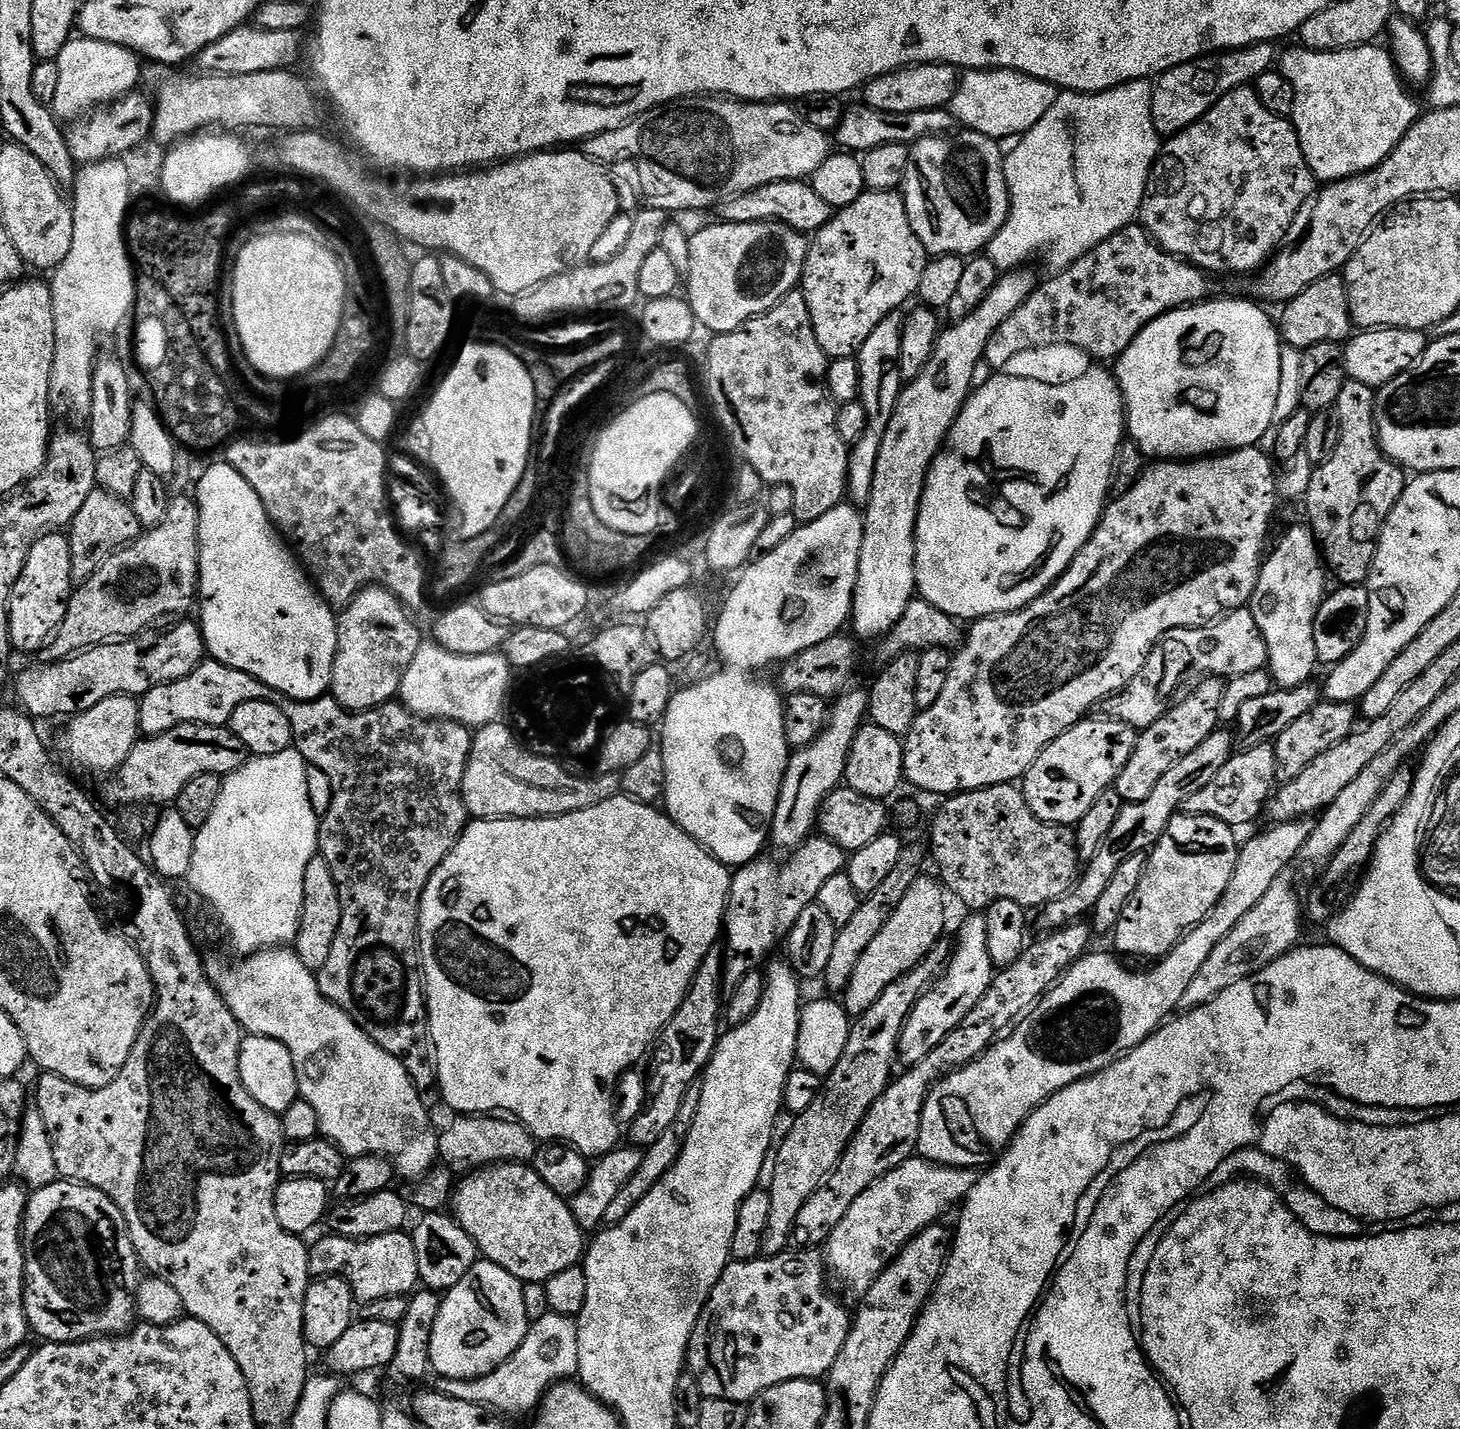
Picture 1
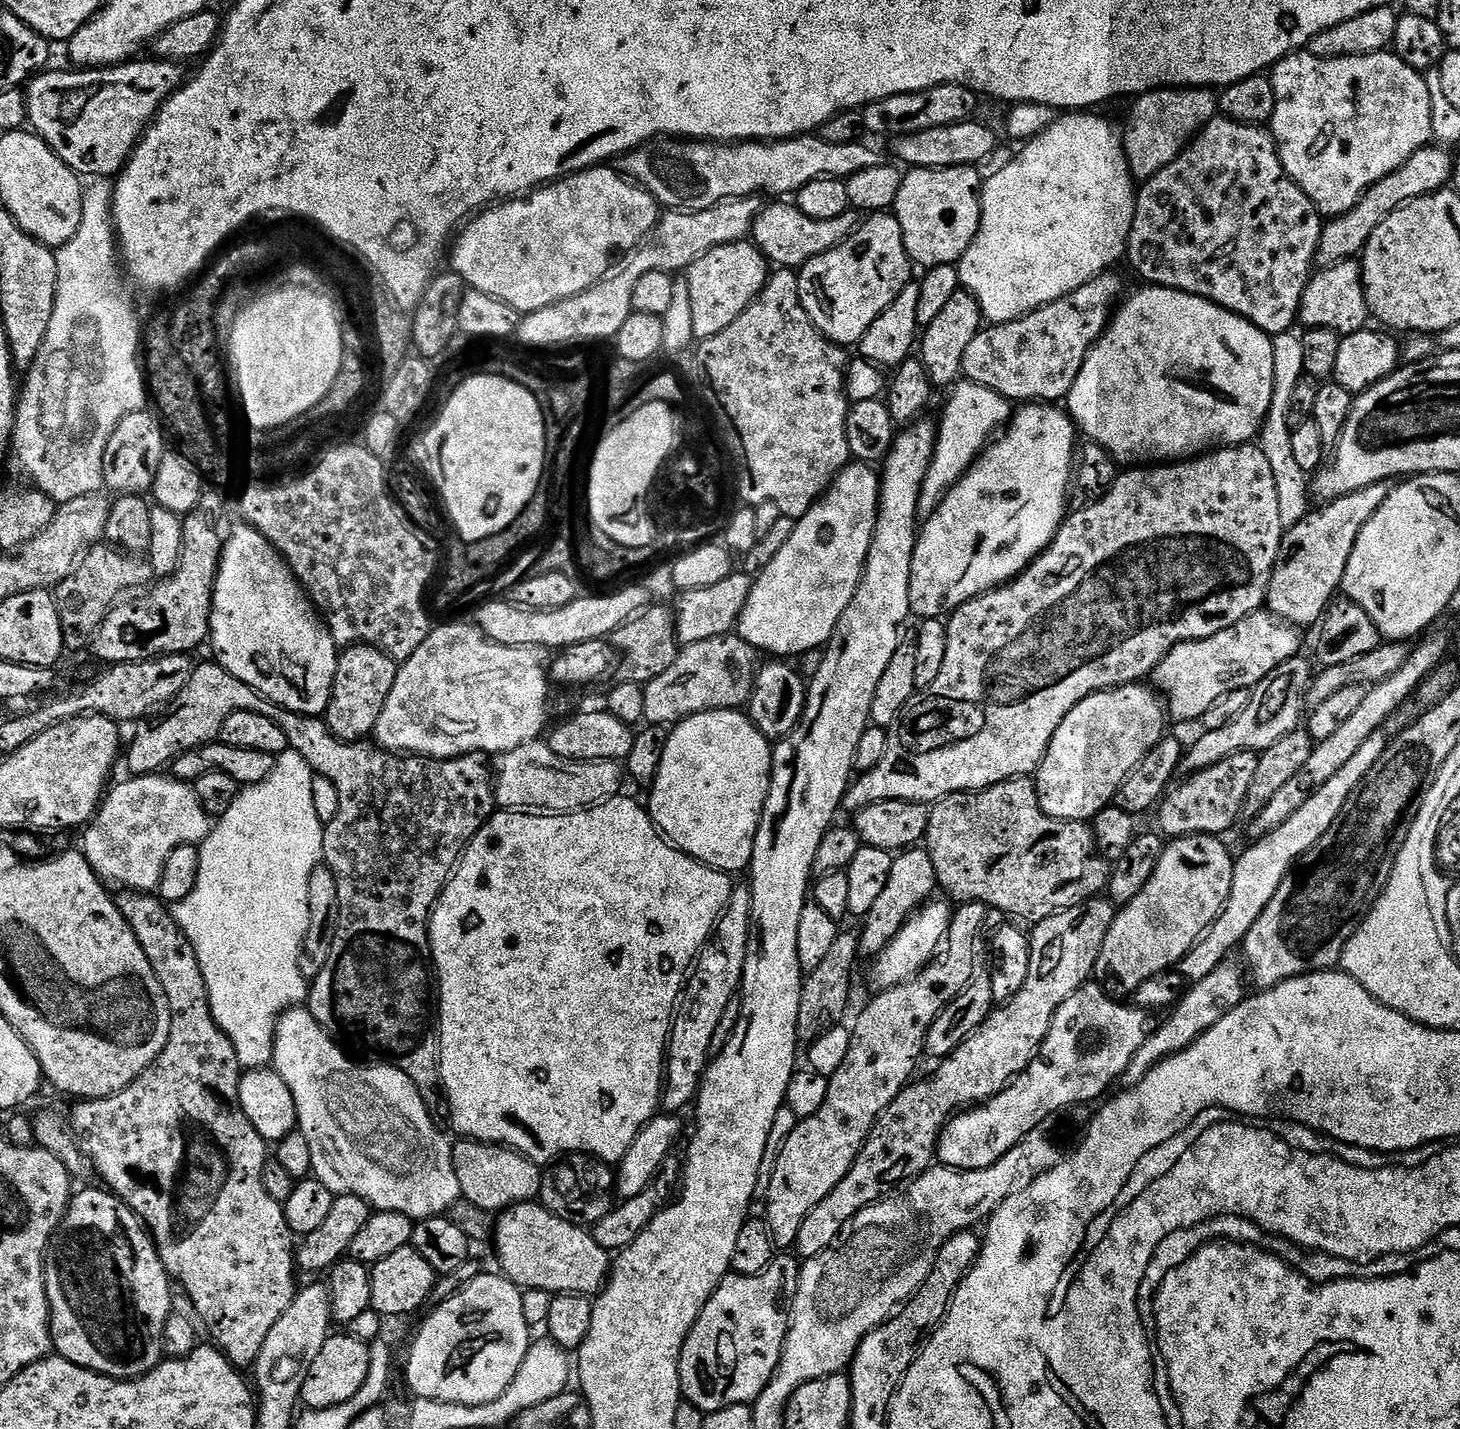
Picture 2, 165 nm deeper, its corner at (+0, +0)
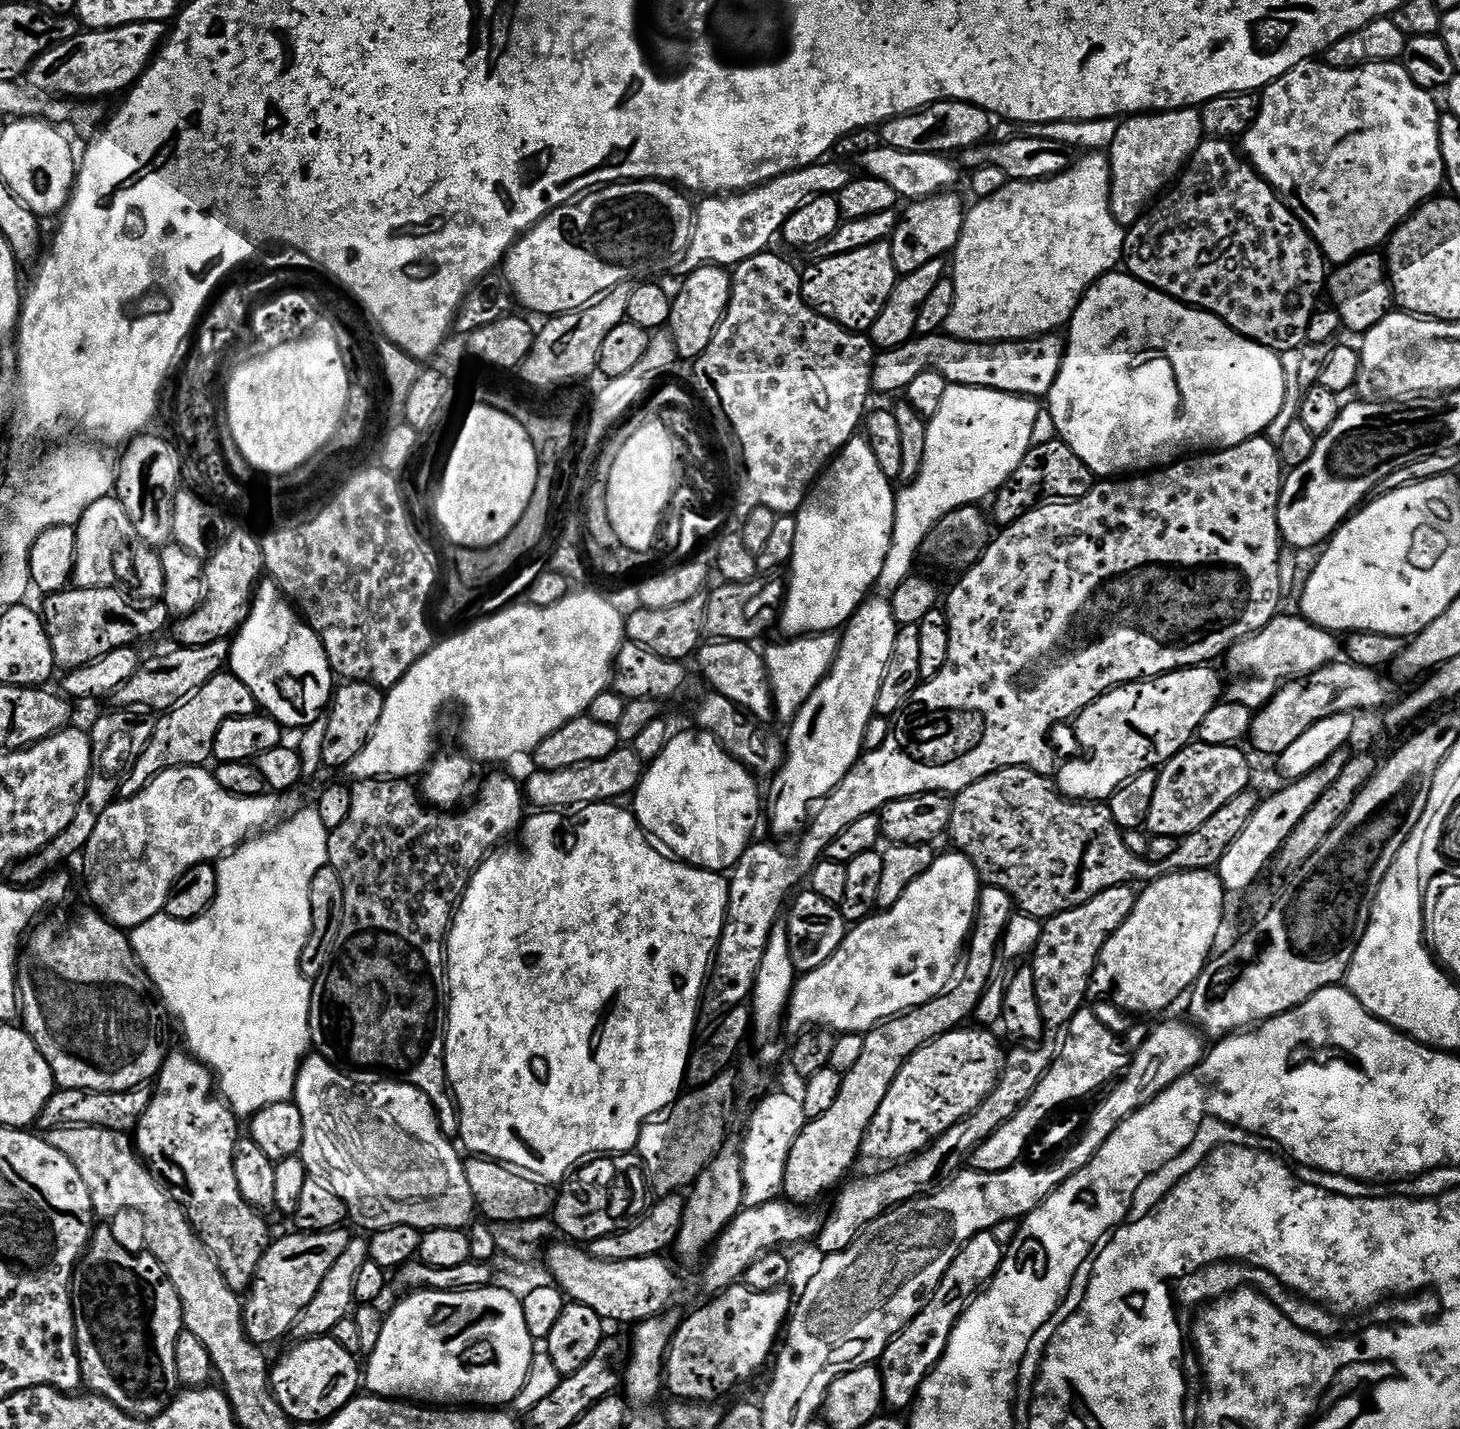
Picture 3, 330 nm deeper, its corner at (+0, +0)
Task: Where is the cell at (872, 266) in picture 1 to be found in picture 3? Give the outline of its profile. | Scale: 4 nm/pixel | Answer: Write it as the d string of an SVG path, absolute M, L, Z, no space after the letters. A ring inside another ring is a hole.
M891 243L862 246L862 250L854 250L850 254L825 256L817 261L817 264L810 265L808 269L805 267L802 272L805 300L811 304L813 310L830 318L835 324L840 324L851 332L867 333L874 326L878 314L882 314L882 306L886 306L898 279Z

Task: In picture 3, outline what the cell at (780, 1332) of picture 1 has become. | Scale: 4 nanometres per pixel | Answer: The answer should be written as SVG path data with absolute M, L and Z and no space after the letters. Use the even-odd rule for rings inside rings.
M743 1282L731 1284L725 1292L715 1293L709 1304L704 1304L693 1316L684 1320L681 1328L675 1329L672 1343L668 1346L664 1362L663 1383L673 1392L673 1397L684 1402L716 1402L719 1396L748 1380L768 1360L768 1355L777 1347L785 1331L788 1317L794 1307L794 1296L787 1287L769 1292L753 1292Z

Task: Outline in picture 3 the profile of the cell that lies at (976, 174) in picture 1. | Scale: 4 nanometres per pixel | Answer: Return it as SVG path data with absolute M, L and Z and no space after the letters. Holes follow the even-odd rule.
M945 190L937 196L928 196L925 200L913 200L907 205L904 216L899 217L896 230L890 237L894 266L900 276L909 276L918 266L926 266L926 262L947 257L955 249L958 238L962 234L966 204L958 197Z

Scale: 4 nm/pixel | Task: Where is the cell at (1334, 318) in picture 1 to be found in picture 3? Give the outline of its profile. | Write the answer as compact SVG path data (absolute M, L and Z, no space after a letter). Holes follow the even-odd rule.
M1373 250L1362 256L1355 256L1350 262L1333 267L1326 280L1326 296L1332 299L1329 300L1331 307L1338 310L1340 323L1347 331L1349 328L1350 331L1357 332L1357 334L1369 332L1374 325L1382 322L1382 318L1386 318L1394 308L1392 281L1388 279L1388 266L1385 257L1379 251Z

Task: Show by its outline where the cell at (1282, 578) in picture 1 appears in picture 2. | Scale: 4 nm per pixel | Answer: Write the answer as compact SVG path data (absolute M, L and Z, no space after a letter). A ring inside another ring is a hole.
M1392 480L1374 482L1370 486L1362 486L1362 490L1354 490L1337 500L1321 503L1321 508L1313 507L1296 526L1287 529L1284 541L1280 544L1281 553L1287 554L1277 563L1272 571L1267 611L1285 624L1305 630L1319 625L1324 619L1324 611L1337 599L1341 591L1346 562L1350 562L1350 554L1354 550L1354 542L1358 542L1358 534L1374 514L1378 514L1378 506L1386 502L1386 498L1394 487Z

